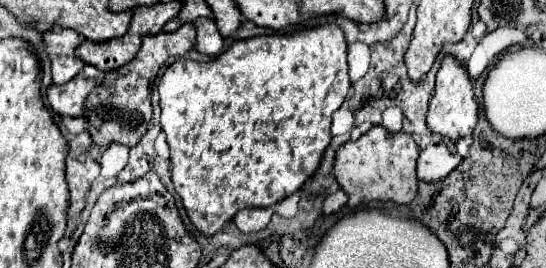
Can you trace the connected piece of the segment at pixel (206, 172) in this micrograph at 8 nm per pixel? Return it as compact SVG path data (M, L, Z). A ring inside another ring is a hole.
M324 25L316 29L296 31L288 35L262 35L252 39L234 41L226 51L222 51L212 61L192 61L192 59L178 59L174 61L158 83L160 93L160 107L162 107L162 131L166 133L168 145L170 145L170 163L172 163L172 181L176 193L182 197L184 209L194 223L194 227L204 235L214 235L220 231L228 221L234 219L234 215L248 207L272 207L278 201L286 199L288 195L296 193L318 169L326 147L332 141L330 125L332 125L332 113L340 109L340 105L346 101L350 79L348 79L348 63L346 63L346 39L340 27L336 25Z

